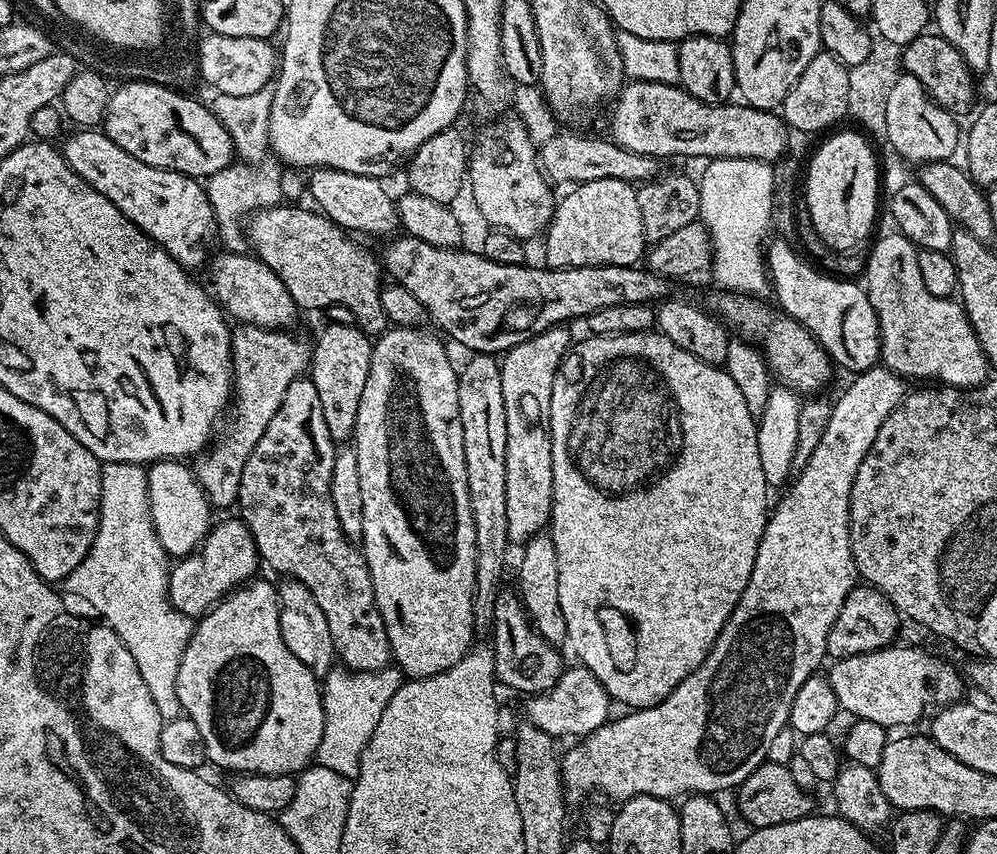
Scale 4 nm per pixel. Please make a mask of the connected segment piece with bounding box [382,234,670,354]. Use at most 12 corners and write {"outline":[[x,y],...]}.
{"outline":[[407,234],[383,271],[472,354],[606,306],[652,304],[644,266],[502,266]]}

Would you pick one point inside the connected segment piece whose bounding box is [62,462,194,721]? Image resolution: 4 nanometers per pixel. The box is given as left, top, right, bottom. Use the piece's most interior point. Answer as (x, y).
(124, 578)

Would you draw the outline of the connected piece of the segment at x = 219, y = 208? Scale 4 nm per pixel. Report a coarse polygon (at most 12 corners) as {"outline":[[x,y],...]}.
{"outline":[[272,88],[216,94],[233,162],[207,177],[223,251],[247,253],[244,219],[282,200],[268,144]]}

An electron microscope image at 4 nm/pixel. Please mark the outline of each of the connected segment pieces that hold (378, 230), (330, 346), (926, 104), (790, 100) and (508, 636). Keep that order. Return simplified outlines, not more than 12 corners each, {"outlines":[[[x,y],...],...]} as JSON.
{"outlines":[[[317,168],[307,195],[349,233],[388,238],[394,196],[374,176]],[[328,324],[310,378],[334,442],[353,439],[373,341]],[[901,74],[886,101],[886,140],[916,166],[951,161],[957,117]],[[819,51],[782,105],[793,133],[848,116],[849,67]],[[515,591],[497,595],[497,681],[549,692],[566,667]]]}

